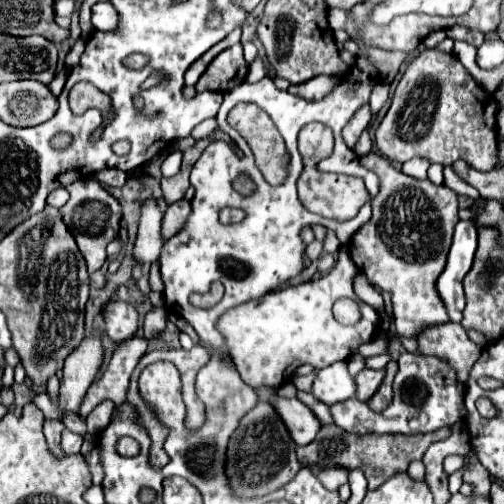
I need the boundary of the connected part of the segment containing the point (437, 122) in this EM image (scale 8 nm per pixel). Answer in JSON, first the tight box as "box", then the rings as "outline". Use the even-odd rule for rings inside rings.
{"box":[375,50,497,172],"outline":[[[423,50],[401,76],[391,108],[375,130],[379,152],[395,162],[415,156],[443,166],[465,160],[481,172],[493,170],[497,162],[497,102],[467,72],[455,54]]]}

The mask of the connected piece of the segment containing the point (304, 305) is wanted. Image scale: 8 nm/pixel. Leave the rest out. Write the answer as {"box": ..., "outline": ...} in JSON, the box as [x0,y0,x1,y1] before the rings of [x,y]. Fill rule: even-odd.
{"box":[217,248,379,388],"outline":[[[345,248],[341,250],[333,270],[323,278],[269,292],[259,300],[227,310],[217,320],[217,330],[221,330],[221,336],[225,338],[227,354],[249,386],[279,388],[287,380],[291,368],[295,370],[305,362],[317,370],[325,368],[337,360],[347,360],[357,352],[359,344],[373,340],[375,328],[379,324],[379,312],[355,296],[353,276],[357,274],[358,268],[347,251]],[[343,296],[355,300],[361,308],[361,318],[353,326],[343,326],[333,318],[331,308],[335,300]]]}

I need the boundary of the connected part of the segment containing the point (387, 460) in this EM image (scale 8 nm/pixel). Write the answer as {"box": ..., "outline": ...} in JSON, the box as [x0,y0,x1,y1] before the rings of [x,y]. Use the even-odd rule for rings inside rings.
{"box":[349,428,451,490],"outline":[[[441,428],[431,434],[421,436],[403,436],[403,434],[349,434],[349,470],[363,470],[369,490],[379,488],[385,480],[389,480],[397,472],[405,472],[411,460],[421,460],[425,450],[437,442],[439,438],[447,438],[451,428]]]}

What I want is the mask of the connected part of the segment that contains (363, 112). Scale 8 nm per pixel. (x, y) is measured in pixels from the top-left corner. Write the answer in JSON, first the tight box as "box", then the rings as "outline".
{"box":[342,104,371,148],"outline":[[[369,104],[361,106],[361,110],[357,110],[357,114],[354,114],[348,124],[345,126],[342,132],[343,140],[349,148],[355,146],[355,142],[359,140],[363,130],[367,128],[371,120],[371,110],[369,110]]]}

